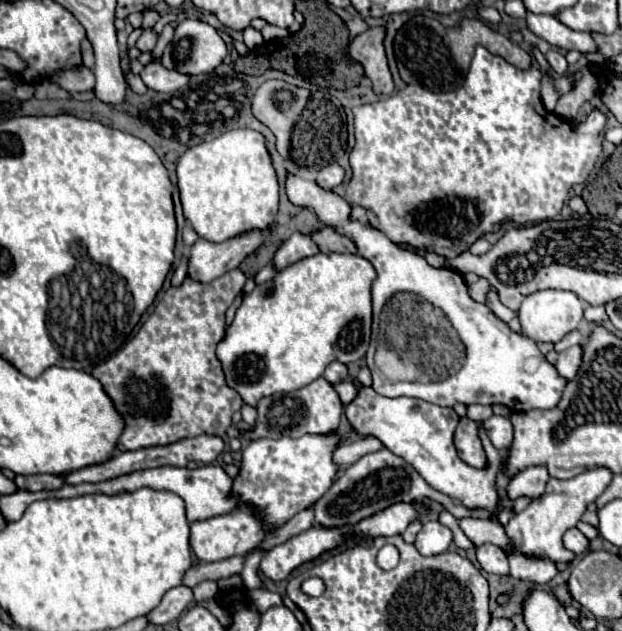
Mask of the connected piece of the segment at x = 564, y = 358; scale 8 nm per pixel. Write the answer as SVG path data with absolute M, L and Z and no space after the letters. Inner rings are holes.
M576 344L564 352L558 354L558 362L556 362L556 370L560 372L560 376L572 380L576 376L576 372L580 370L580 362L582 362L582 344Z

